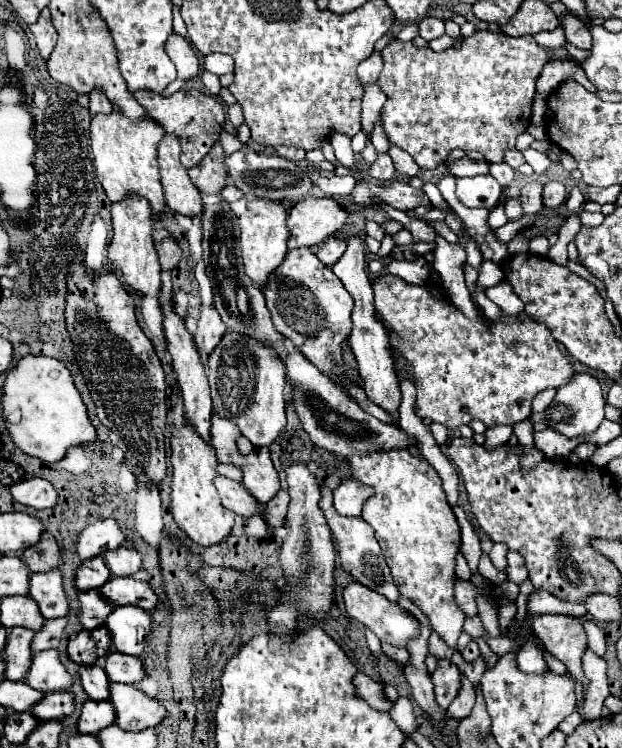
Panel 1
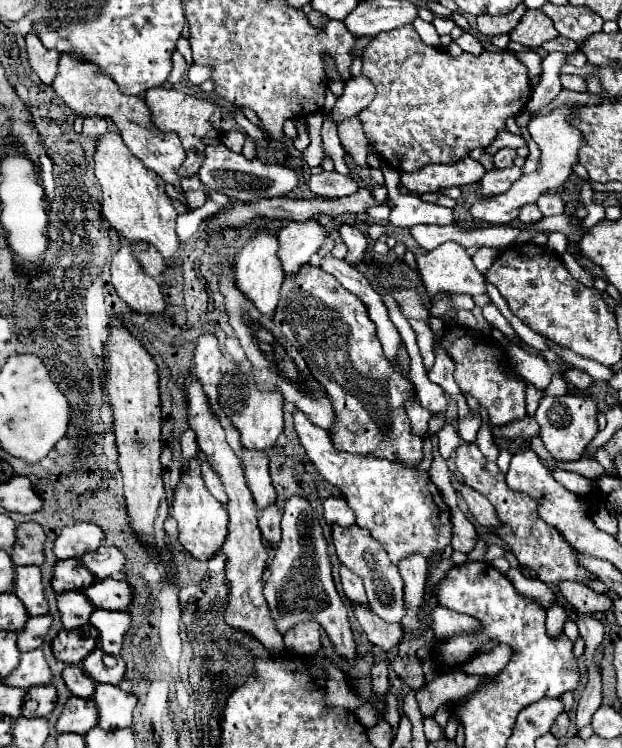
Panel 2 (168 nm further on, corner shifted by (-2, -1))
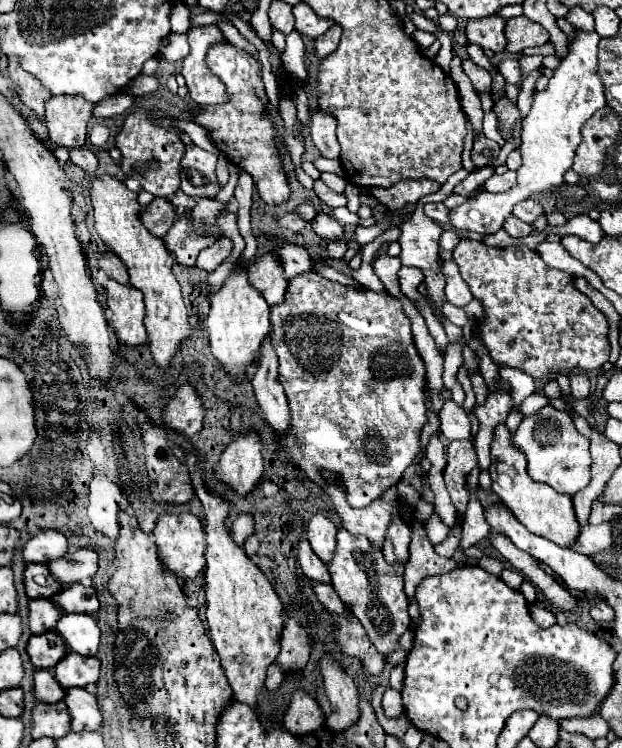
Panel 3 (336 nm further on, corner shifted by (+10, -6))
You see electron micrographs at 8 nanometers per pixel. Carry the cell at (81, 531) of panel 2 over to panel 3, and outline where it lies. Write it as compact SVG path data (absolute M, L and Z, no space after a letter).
M42 530L28 544L24 544L22 554L26 562L52 562L68 552L68 538L58 530Z

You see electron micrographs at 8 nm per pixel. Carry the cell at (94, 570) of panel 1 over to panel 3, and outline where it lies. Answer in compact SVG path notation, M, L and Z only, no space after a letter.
M26 564L24 584L26 584L26 594L30 598L52 598L56 592L62 590L60 582L56 582L48 574L46 564Z

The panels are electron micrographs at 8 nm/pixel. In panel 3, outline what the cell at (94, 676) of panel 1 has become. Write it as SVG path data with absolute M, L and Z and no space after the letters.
M38 670L34 674L34 686L36 686L36 698L48 704L60 702L66 696L66 690L58 684L58 680L50 670Z

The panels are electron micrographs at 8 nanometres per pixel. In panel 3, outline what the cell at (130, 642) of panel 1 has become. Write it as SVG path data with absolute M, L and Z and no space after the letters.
M64 614L56 624L68 650L82 656L96 656L100 646L100 628L90 614Z

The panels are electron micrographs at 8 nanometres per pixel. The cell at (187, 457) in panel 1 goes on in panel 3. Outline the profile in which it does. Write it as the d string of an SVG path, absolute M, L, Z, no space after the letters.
M162 514L152 532L154 542L160 550L160 560L170 572L180 572L184 578L194 578L204 568L204 552L206 552L206 532L204 524L194 514Z

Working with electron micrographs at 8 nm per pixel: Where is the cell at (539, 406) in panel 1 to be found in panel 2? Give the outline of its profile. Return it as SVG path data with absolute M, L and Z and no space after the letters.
M554 373L554 375L552 375L552 383L546 387L546 395L560 397L560 395L564 395L564 393L568 393L568 387L566 387L564 377L562 377L560 373Z

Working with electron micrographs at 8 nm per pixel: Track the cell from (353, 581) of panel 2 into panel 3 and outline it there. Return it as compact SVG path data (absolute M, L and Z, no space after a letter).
M300 538L300 544L298 544L298 562L300 562L304 574L310 580L322 582L322 584L330 584L332 582L328 566L324 566L324 562L312 552L310 544L306 542L306 538Z

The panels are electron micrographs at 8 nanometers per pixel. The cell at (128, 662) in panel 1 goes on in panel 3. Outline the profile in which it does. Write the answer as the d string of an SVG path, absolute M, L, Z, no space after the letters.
M66 654L56 666L54 666L54 676L60 682L62 688L74 688L74 686L88 686L96 684L100 676L100 660L94 656L80 656L80 654Z

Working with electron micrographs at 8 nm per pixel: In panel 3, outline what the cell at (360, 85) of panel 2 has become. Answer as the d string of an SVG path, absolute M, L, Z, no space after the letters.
M324 110L312 112L310 126L312 142L324 158L340 158L340 144L336 140L336 118Z

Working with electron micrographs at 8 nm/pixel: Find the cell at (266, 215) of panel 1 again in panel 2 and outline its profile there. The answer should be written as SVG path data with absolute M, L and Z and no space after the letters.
M258 231L246 245L244 249L236 255L234 261L234 285L252 301L252 305L264 313L264 315L274 315L276 305L280 301L280 287L284 281L284 271L278 261L278 239L270 231Z

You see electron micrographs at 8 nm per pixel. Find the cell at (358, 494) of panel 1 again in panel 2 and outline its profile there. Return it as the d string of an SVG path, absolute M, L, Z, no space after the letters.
M326 499L324 501L324 521L334 527L334 525L340 525L340 527L350 527L352 523L356 523L356 517L352 513L352 509L348 509L348 503L344 499Z

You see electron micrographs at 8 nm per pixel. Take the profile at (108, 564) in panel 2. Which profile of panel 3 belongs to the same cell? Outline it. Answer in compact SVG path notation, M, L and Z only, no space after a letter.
M78 548L68 552L64 558L58 558L56 562L48 562L48 568L62 586L76 582L86 584L98 572L98 554L88 548Z

